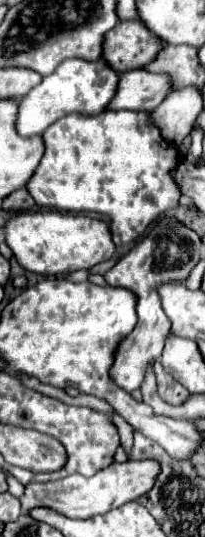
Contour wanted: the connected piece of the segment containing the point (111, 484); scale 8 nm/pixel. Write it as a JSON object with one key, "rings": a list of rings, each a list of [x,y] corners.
{"rings":[[[152,459],[146,461],[126,461],[126,463],[112,463],[104,471],[98,471],[92,477],[84,475],[70,475],[66,479],[48,481],[48,483],[28,483],[20,497],[22,511],[30,511],[34,507],[48,507],[66,515],[70,519],[90,519],[98,513],[108,513],[128,501],[136,501],[138,495],[144,495],[152,489],[158,475],[158,463]]]}

